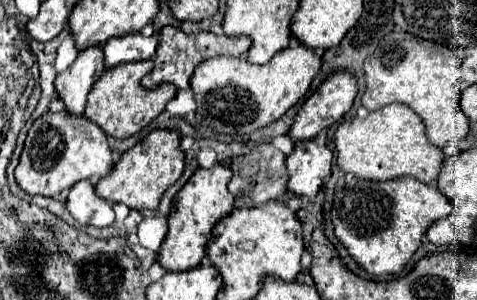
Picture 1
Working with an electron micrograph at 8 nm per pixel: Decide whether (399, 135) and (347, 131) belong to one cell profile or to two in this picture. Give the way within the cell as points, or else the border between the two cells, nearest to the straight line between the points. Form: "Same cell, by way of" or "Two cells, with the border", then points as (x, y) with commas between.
Same cell, by way of (375, 142)

